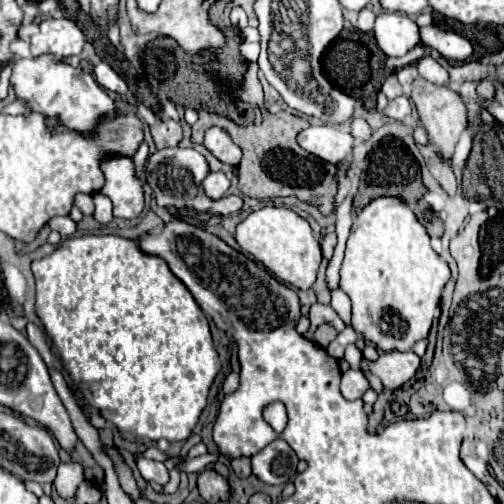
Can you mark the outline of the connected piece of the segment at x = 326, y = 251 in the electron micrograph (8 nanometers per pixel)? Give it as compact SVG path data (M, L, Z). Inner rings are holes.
M330 232L324 235L324 239L321 244L322 255L327 260L330 260L335 246L337 244L337 235L335 232Z

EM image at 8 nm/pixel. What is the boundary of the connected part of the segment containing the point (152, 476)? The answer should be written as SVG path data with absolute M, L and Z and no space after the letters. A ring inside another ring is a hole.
M138 456L136 464L138 464L138 470L140 470L140 474L142 474L142 478L146 482L158 482L158 484L168 482L168 470L166 470L166 466L162 462Z

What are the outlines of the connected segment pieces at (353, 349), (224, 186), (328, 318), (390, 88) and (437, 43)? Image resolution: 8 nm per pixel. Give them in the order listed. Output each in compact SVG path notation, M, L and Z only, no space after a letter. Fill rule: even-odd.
M353 343L347 346L343 358L349 363L350 368L360 370L361 356L361 351Z
M210 172L204 180L204 190L212 198L222 198L230 188L230 180L222 172Z
M318 302L310 306L308 320L310 320L310 328L308 328L308 332L304 334L304 338L308 338L308 340L314 340L314 330L316 330L320 324L332 324L338 332L344 330L344 322L338 318L338 314L336 314L330 306L324 306L324 304L318 304Z
M394 72L384 80L384 84L382 84L382 92L386 94L388 100L394 100L394 98L402 96L402 86L400 86L400 82L396 80L396 74L394 74Z
M436 26L420 28L420 38L428 48L438 50L446 60L464 62L472 56L472 44L456 32L444 32Z

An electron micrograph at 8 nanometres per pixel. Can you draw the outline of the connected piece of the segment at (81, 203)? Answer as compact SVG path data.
M78 194L76 200L74 200L74 204L76 204L86 216L92 216L92 212L94 212L94 200L92 200L90 194Z

